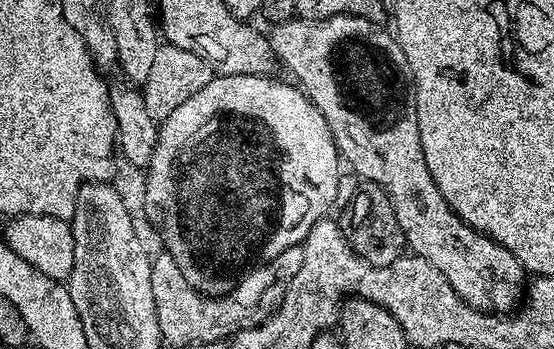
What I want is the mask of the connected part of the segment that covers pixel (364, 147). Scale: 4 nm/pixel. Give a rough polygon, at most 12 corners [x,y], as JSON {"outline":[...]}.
{"outline":[[361,16],[271,25],[411,255],[507,313],[524,268],[438,190],[406,54]]}

